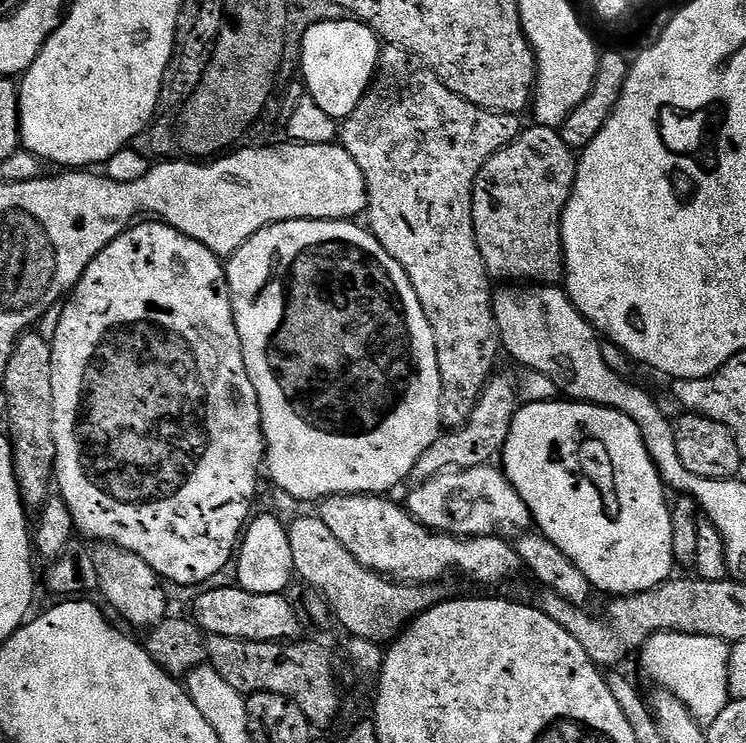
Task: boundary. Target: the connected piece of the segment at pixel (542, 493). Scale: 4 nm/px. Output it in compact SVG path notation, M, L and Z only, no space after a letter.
M560 398L537 404L525 403L523 406L517 407L516 416L512 419L510 434L504 443L503 460L502 471L514 486L514 490L518 490L522 502L526 502L539 535L554 542L554 546L558 546L558 550L562 550L562 554L566 554L566 558L570 558L570 562L574 562L574 566L578 566L578 570L582 570L582 574L586 574L586 578L597 593L612 592L608 594L613 597L633 596L635 592L645 592L651 588L657 588L659 584L664 583L673 575L672 509L670 499L668 500L669 493L646 450L646 442L642 438L638 426L626 414L613 408L603 408L600 404L565 402Z

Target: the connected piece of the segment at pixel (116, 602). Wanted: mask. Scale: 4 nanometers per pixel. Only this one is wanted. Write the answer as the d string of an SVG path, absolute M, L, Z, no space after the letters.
M100 544L95 551L92 552L94 558L94 570L98 570L98 582L100 583L99 595L104 595L103 603L113 608L122 619L128 624L133 624L136 628L147 630L160 624L169 615L168 612L168 596L164 593L166 589L165 581L150 566L146 566L146 562L142 558L138 558L134 554L130 554L125 548L116 548L112 544Z

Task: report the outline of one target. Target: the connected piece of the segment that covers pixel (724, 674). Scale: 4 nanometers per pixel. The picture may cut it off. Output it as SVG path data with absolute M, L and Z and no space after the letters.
M660 632L644 643L639 653L650 679L665 692L672 692L694 714L701 725L707 726L722 714L730 702L728 694L728 649L730 645L718 638L698 634Z

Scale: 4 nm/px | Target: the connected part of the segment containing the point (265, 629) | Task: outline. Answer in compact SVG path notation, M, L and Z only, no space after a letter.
M205 587L192 604L191 619L208 636L229 636L250 642L292 642L300 632L300 616L284 594L250 594L245 588Z

